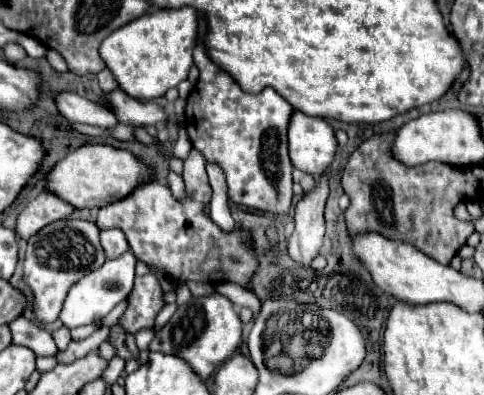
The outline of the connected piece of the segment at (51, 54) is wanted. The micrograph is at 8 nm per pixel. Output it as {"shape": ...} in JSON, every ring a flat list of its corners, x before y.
{"shape":[[48,49,46,59,55,71,61,73,68,71,64,58,57,51]]}

